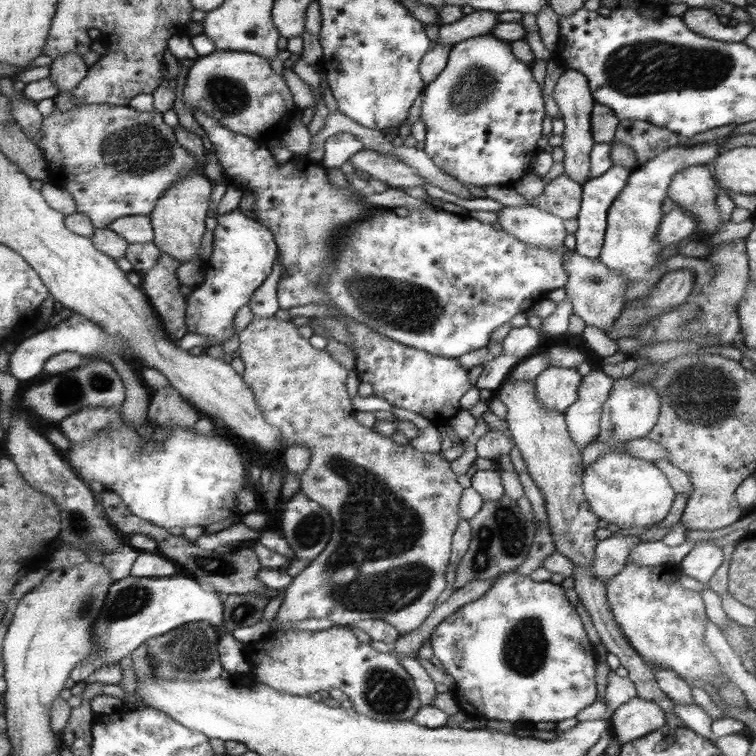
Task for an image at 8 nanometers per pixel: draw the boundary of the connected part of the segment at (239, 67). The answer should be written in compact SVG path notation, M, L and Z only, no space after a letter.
M215 51L208 56L199 57L189 64L186 86L184 88L184 104L193 113L200 109L201 113L219 120L232 132L251 137L259 146L276 141L284 134L284 126L290 122L296 106L284 78L272 70L266 57L258 57L255 53L239 51Z

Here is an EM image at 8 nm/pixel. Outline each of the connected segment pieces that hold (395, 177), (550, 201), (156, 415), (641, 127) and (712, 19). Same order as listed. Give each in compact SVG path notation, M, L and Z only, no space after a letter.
M364 149L349 159L354 169L368 173L371 178L382 180L389 187L402 189L404 187L427 184L418 173L392 155L384 156L380 152Z
M563 173L545 184L544 192L539 197L531 198L529 204L563 220L570 220L578 216L582 191L579 182Z
M174 388L152 389L147 416L159 425L192 427L199 412Z
M622 120L615 132L615 139L634 149L640 168L665 150L678 145L680 138L667 128L658 128L643 120Z
M688 8L681 17L690 31L719 42L743 42L754 31L754 26L748 22L735 26L723 25L719 21L719 15L705 8Z

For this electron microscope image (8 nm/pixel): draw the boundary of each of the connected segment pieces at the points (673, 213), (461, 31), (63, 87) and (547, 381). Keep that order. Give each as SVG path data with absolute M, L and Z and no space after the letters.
M674 207L662 217L655 239L663 248L666 248L670 244L679 243L682 239L693 238L696 227L698 224L690 212L684 212L683 208Z
M474 11L453 24L441 25L438 44L452 44L454 46L464 40L489 36L492 28L499 22L495 12Z
M68 53L52 62L49 79L58 87L58 94L64 94L79 87L89 71L80 54Z
M558 366L543 370L536 378L536 397L546 409L564 413L579 398L583 377L574 368Z

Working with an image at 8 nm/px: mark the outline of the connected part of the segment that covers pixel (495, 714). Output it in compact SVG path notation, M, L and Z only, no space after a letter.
M516 571L506 572L498 576L492 588L486 591L480 598L464 604L450 614L444 617L431 632L430 644L434 649L434 656L440 660L446 672L454 678L457 684L454 688L455 699L459 701L460 710L468 714L471 718L488 720L502 720L502 722L555 722L568 720L579 714L586 706L594 704L596 701L596 654L594 648L586 636L586 630L582 626L580 616L576 614L576 608L572 608L570 599L565 595L561 586L556 586L556 580L548 582L534 582L529 576L520 576Z

